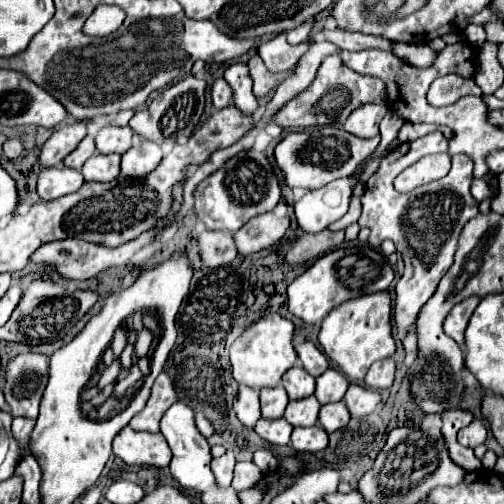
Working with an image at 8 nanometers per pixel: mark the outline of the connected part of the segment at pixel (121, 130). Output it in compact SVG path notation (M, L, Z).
M109 125L99 131L99 135L95 137L95 143L103 155L109 155L109 153L123 155L131 147L131 135L133 135L131 127Z

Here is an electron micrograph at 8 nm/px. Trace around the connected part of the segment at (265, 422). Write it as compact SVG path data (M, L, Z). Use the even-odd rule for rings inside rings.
M259 419L255 425L255 433L271 445L287 445L291 431L293 427L285 419Z

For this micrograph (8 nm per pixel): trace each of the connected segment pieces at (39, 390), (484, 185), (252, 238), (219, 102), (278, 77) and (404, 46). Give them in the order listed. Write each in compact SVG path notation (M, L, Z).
M25 353L17 355L7 365L7 383L5 383L5 399L13 415L37 419L39 401L43 397L47 385L47 365L49 357Z
M475 179L473 185L471 185L471 193L473 193L473 197L481 203L481 201L485 201L485 199L495 197L495 193L499 195L499 187L495 189L495 187L491 187L487 181L483 181L483 179Z
M263 213L245 223L235 235L235 245L241 255L251 255L279 243L289 231L289 219L275 213Z
M215 79L213 81L211 99L213 99L215 109L221 109L221 107L231 105L231 87L229 87L229 83L225 79Z
M251 55L249 59L249 73L251 73L251 79L253 79L253 93L255 97L265 97L269 95L281 81L285 81L287 77L295 75L295 69L297 65L293 65L289 71L283 71L283 73L273 73L265 67L265 63L259 59L259 55Z
M393 43L395 55L417 67L427 67L433 63L435 51L425 43Z

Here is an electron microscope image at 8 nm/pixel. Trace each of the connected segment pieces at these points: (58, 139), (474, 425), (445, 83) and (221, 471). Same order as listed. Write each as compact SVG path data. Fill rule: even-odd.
M81 121L53 131L53 135L41 147L39 165L41 167L57 167L63 161L63 157L69 155L75 149L75 145L79 145L79 141L85 135L87 135L87 129L85 129L85 123L81 123Z
M473 419L467 427L459 429L457 439L459 439L461 445L475 449L477 445L483 445L483 443L485 443L485 439L487 439L487 429L485 429L485 425L483 425L481 419Z
M446 75L439 77L431 83L427 101L433 106L441 107L453 104L453 101L461 95L482 96L481 89L473 79L463 81L459 75Z
M227 451L225 455L221 455L217 459L211 459L211 469L213 469L213 475L215 475L217 485L221 485L221 487L231 485L233 467L235 467L235 457L233 457L231 451Z

